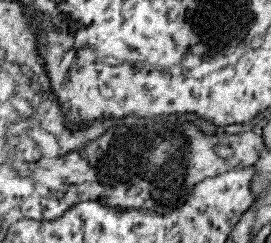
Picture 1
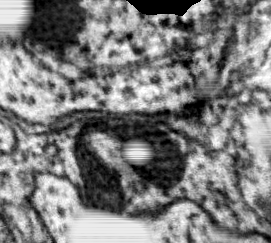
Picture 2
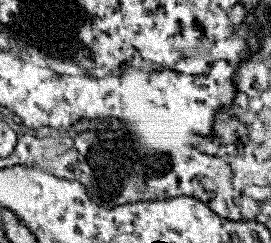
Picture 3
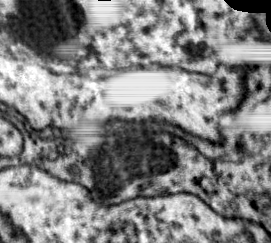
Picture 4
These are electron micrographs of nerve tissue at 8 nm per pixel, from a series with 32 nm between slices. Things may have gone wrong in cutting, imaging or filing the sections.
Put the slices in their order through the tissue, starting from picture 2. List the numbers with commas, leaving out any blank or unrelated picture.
2, 1, 3, 4

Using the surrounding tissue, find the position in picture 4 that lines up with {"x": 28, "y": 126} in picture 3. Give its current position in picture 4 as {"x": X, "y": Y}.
{"x": 32, "y": 124}

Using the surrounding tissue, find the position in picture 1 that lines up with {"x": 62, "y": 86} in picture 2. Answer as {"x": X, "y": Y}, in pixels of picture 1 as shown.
{"x": 209, "y": 84}

